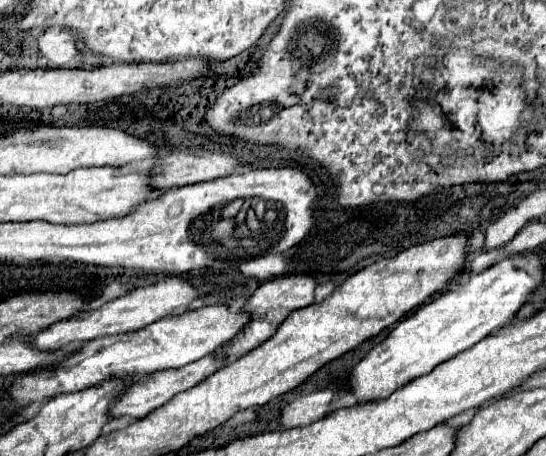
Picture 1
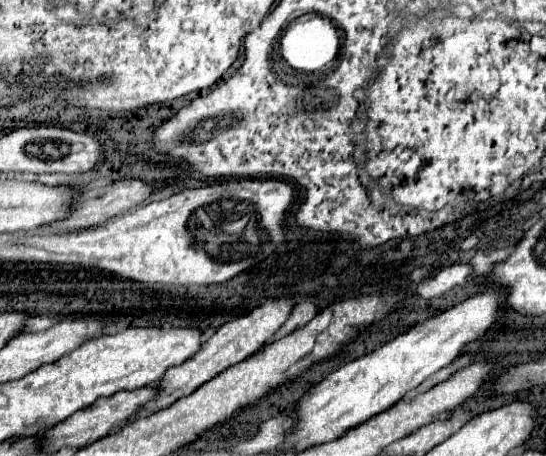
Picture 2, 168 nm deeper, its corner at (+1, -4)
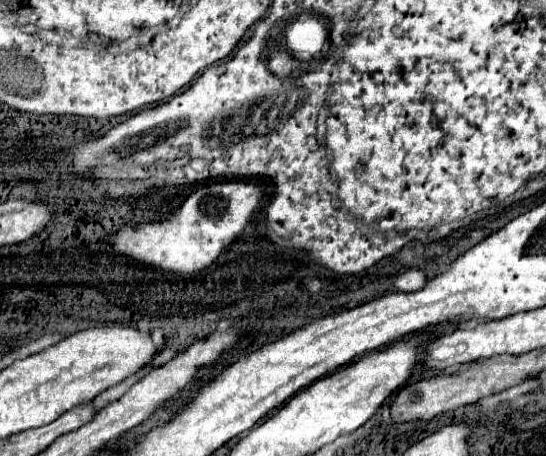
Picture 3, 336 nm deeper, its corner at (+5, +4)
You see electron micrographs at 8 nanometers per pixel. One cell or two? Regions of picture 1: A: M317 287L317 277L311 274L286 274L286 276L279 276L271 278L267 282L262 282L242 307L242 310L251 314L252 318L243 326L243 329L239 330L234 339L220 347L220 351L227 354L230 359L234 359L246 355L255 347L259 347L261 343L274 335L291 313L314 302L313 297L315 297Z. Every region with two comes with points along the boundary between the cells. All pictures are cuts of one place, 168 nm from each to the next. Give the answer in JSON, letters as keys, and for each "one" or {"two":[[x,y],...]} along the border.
{"A":"one"}

